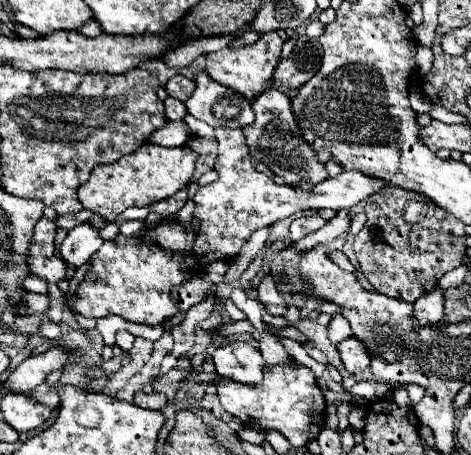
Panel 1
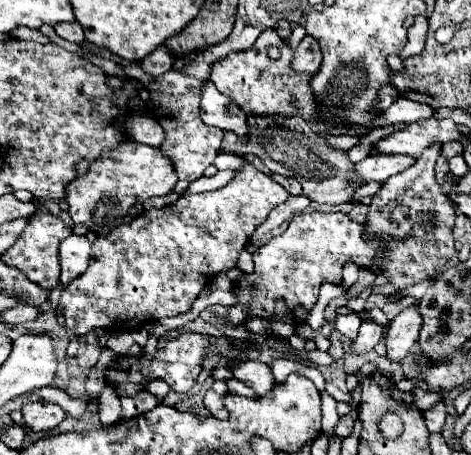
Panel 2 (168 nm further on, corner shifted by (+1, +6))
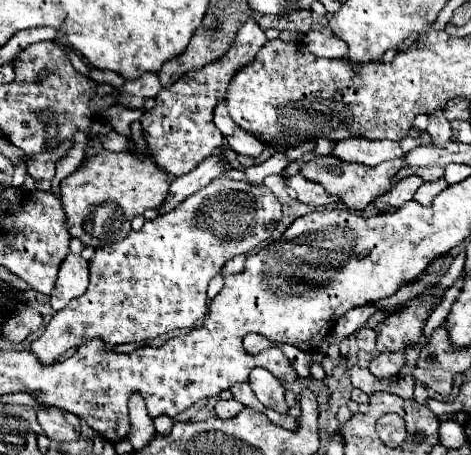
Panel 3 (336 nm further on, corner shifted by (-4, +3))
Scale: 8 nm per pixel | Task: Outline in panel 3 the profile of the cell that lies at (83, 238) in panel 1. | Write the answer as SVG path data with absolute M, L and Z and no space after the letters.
M68 255L58 271L56 285L50 293L50 305L54 311L64 309L72 299L80 297L88 289L88 263L80 255Z

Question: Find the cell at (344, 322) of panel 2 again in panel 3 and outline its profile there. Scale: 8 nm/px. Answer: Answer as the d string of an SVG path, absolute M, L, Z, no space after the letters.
M360 329L358 333L356 333L356 343L358 343L358 347L362 349L362 351L366 351L366 353L372 353L374 351L374 345L376 345L376 331L374 329Z

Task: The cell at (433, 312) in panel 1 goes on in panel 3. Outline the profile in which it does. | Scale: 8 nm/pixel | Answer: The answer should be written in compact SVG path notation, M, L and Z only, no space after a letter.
M386 353L386 355L376 355L372 361L370 361L370 373L378 379L386 379L386 377L392 377L396 373L400 373L400 369L404 367L404 353Z

